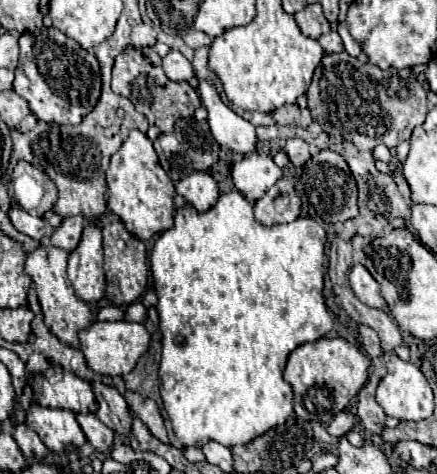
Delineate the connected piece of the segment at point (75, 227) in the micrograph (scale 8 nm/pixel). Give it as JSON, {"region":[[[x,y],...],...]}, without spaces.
{"region":[[[80,215],[64,219],[62,225],[50,237],[52,247],[58,247],[58,249],[64,249],[66,253],[72,253],[80,241],[80,235],[82,235],[82,229],[86,227],[86,223],[88,223],[88,219],[84,219]]]}

